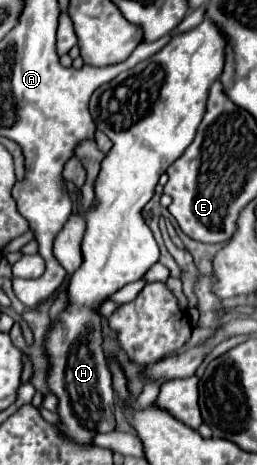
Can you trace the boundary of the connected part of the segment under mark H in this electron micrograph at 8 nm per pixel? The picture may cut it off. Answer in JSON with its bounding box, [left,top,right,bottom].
[46,18,226,442]

